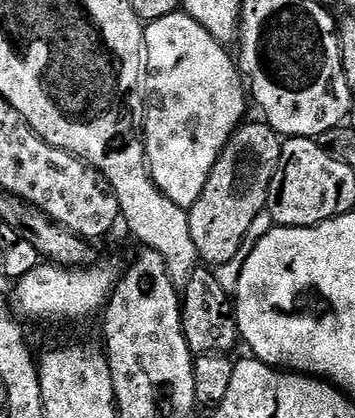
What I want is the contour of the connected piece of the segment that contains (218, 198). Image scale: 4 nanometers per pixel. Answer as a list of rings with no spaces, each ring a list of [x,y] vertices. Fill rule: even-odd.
[[[244,121],[235,135],[225,144],[209,180],[189,208],[189,232],[193,232],[193,244],[197,244],[200,263],[214,268],[233,260],[249,224],[253,224],[262,210],[267,208],[267,197],[277,164],[281,160],[284,139],[268,126],[266,121]],[[208,262],[208,263],[207,263]]]

